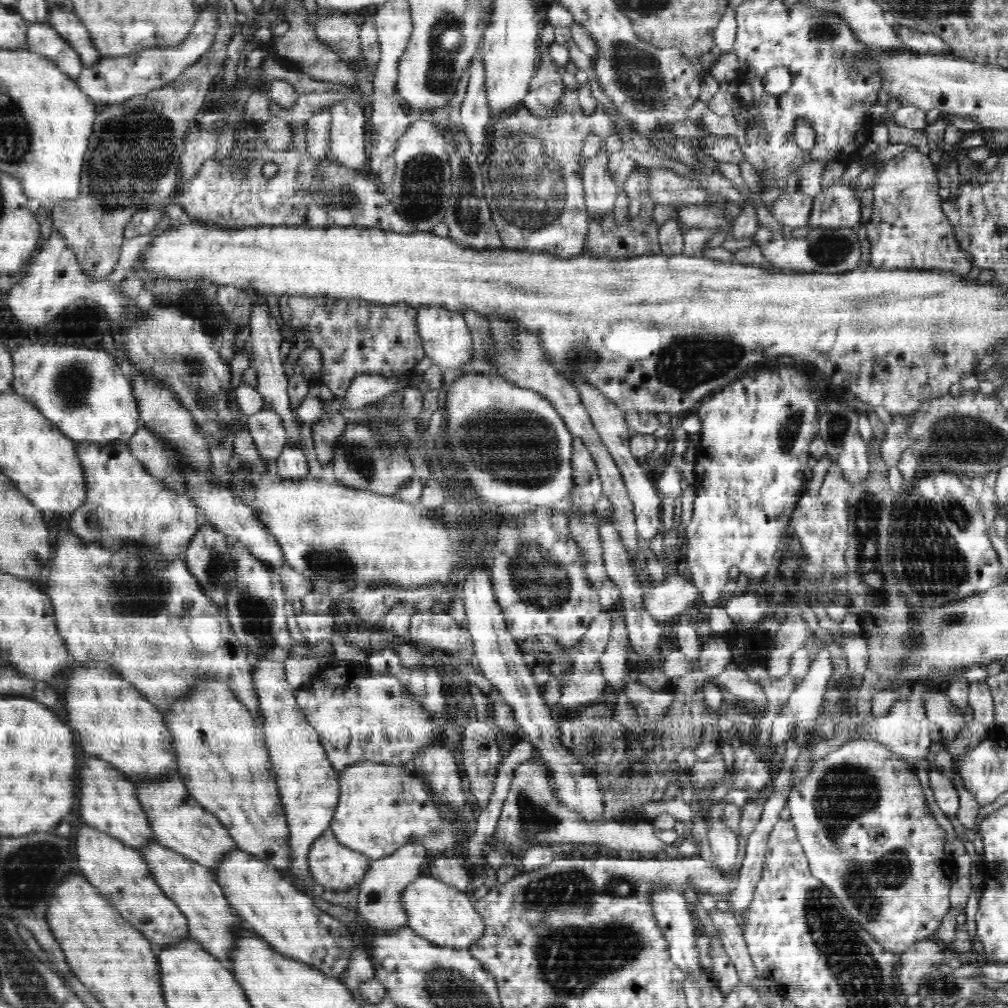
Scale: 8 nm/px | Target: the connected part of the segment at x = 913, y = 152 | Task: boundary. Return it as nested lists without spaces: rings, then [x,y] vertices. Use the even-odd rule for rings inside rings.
[[[915,147],[908,148],[900,156],[886,163],[877,177],[874,190],[874,210],[866,234],[870,240],[870,263],[875,268],[890,269],[950,269],[951,272],[970,272],[974,259],[960,245],[954,226],[942,209],[939,184],[934,164],[930,157],[921,154]]]

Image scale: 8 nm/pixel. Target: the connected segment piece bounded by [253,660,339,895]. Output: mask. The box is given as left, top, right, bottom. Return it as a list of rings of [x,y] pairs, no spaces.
[[[258,660],[254,666],[255,684],[259,690],[260,709],[262,709],[261,728],[266,736],[266,745],[279,785],[279,795],[287,815],[292,848],[291,883],[300,892],[313,895],[317,884],[308,874],[309,848],[322,833],[329,828],[339,803],[339,772],[334,772],[326,749],[320,744],[318,733],[301,714],[297,706],[296,692],[286,678],[284,663],[270,663]]]

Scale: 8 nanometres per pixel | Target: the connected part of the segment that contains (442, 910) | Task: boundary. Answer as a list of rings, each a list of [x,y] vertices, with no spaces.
[[[420,874],[416,880],[407,884],[401,898],[407,927],[428,939],[430,943],[466,951],[486,932],[483,917],[476,910],[470,892],[460,891],[430,874]]]

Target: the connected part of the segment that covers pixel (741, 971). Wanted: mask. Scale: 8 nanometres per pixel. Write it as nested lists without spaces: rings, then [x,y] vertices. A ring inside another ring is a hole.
[[[715,908],[711,918],[711,926],[720,936],[726,954],[735,964],[739,983],[756,984],[759,973],[747,949],[743,929],[736,924],[733,912],[729,910],[727,913],[722,913]]]

